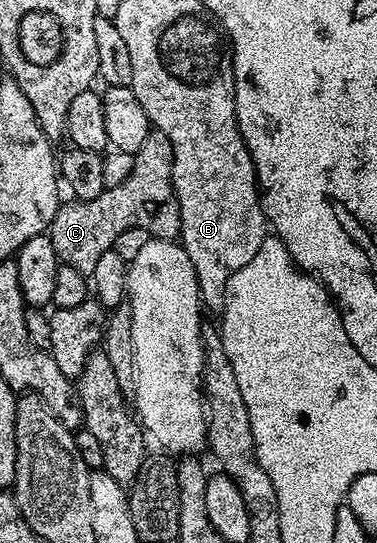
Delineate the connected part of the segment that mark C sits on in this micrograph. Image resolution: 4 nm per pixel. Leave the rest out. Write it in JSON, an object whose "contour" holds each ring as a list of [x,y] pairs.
{"contour":[[[152,129],[141,149],[134,152],[131,173],[121,185],[106,188],[93,201],[60,202],[49,234],[60,264],[90,276],[101,253],[112,250],[117,236],[130,227],[145,229],[156,239],[174,240],[181,229],[181,213],[173,189],[173,147],[165,133]]]}

